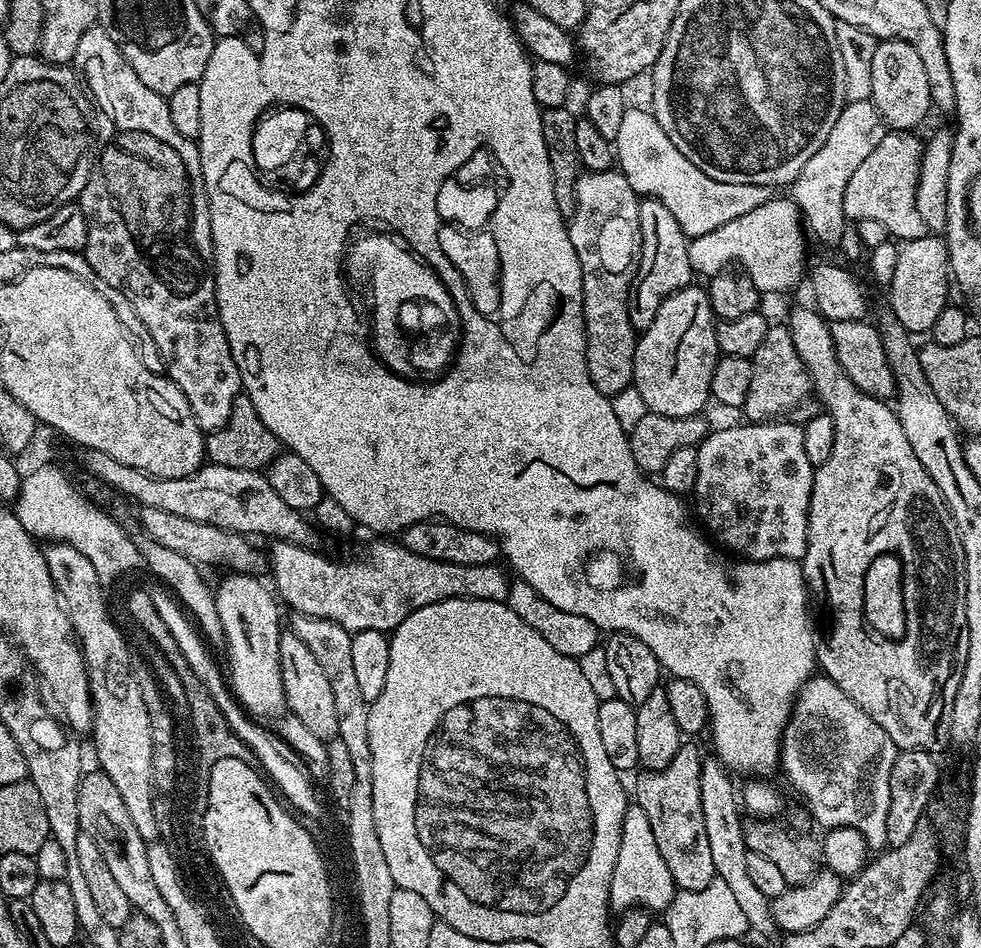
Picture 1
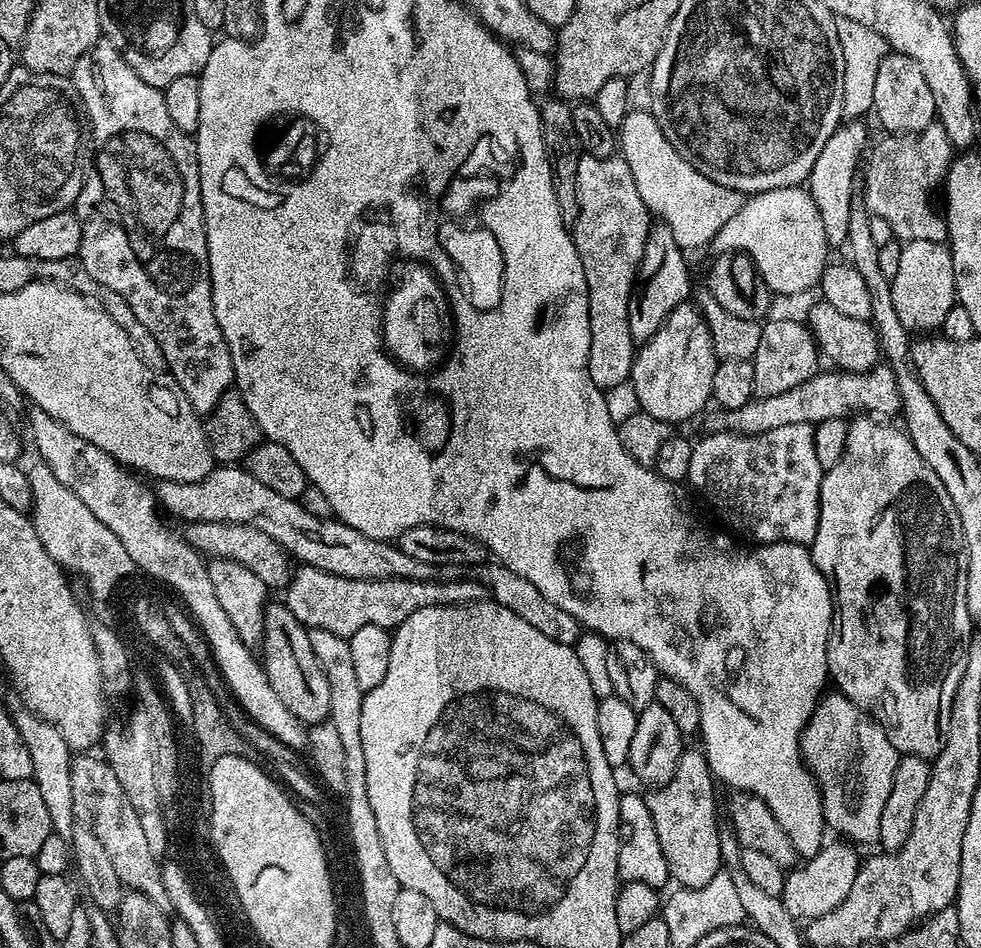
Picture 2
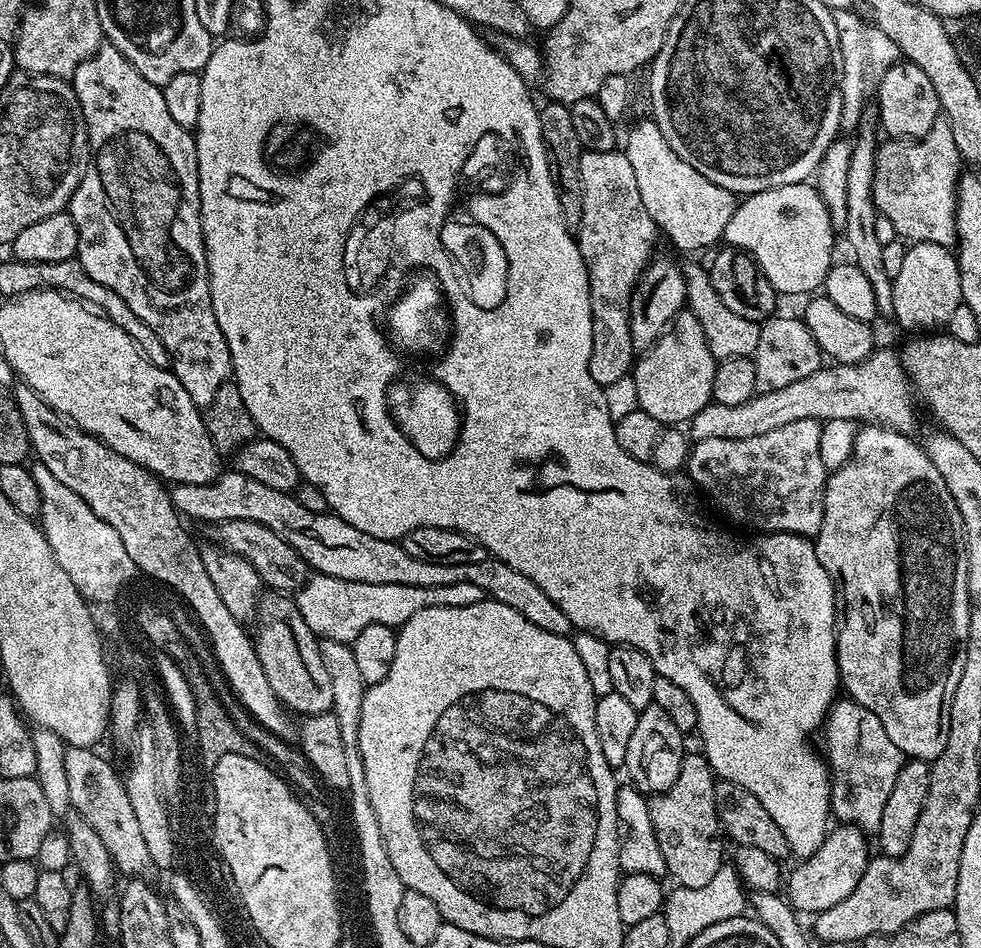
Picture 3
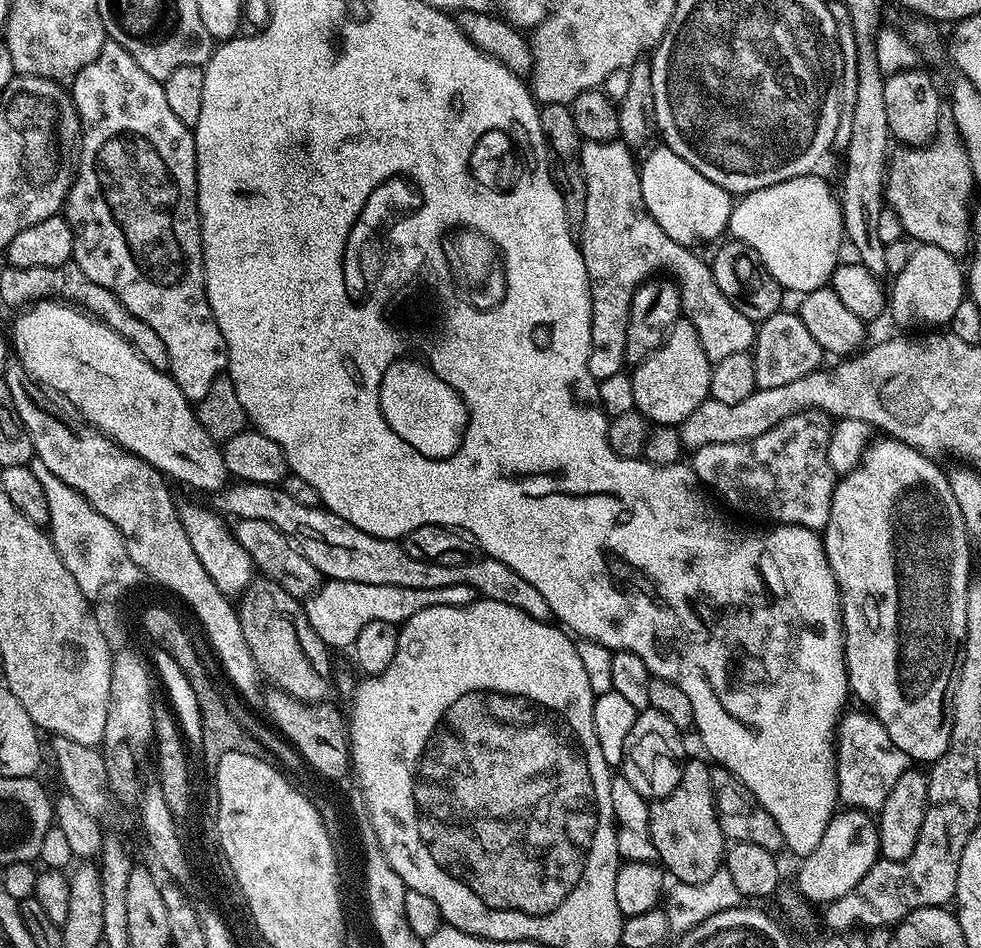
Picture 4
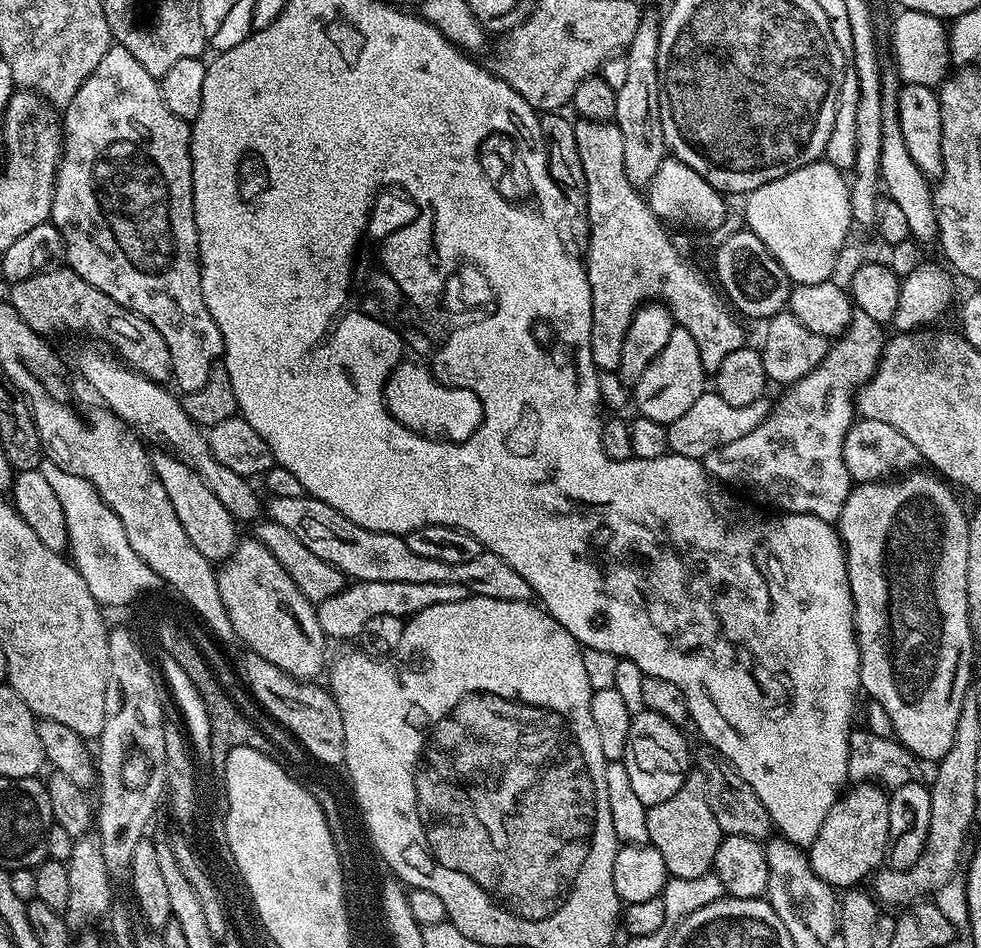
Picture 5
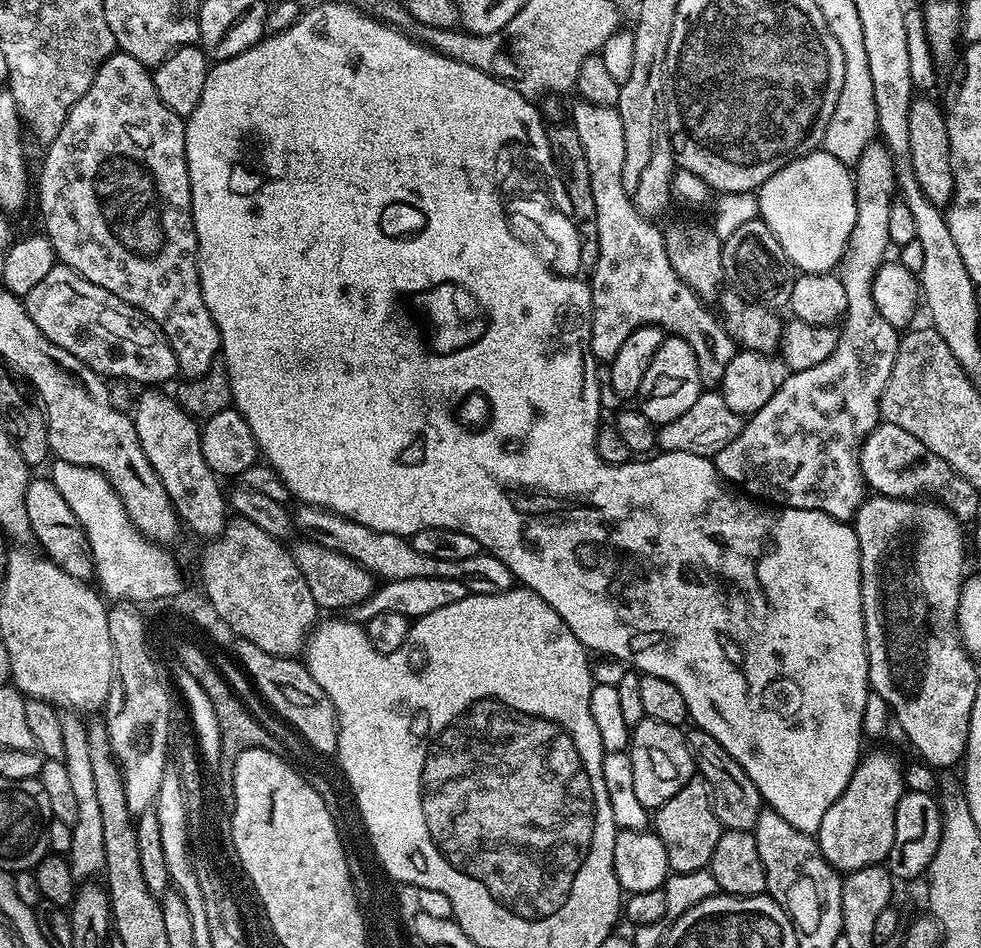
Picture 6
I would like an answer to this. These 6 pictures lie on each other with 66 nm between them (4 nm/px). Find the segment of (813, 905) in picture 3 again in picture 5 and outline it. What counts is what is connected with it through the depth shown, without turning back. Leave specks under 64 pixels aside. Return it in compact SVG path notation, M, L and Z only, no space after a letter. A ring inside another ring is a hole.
M872 782L850 788L836 801L830 814L826 814L826 822L822 822L818 838L814 838L806 852L814 874L836 890L847 890L864 882L860 880L867 881L885 863L888 850L889 793Z

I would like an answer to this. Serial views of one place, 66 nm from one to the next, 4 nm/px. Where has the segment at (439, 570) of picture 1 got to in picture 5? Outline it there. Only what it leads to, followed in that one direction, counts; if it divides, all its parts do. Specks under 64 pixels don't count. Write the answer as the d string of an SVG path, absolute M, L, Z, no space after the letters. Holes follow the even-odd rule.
M359 582L349 583L341 592L315 605L316 617L325 637L336 640L355 641L362 626L378 614L394 614L401 618L411 618L430 606L446 602L462 602L469 595L466 586L454 582Z

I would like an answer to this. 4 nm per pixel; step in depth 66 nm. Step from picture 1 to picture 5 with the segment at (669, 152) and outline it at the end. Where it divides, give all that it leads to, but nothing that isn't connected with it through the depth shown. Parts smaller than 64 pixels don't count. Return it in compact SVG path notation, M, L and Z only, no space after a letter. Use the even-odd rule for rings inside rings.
M675 158L664 159L658 174L652 176L646 199L652 212L665 225L677 224L680 228L701 228L704 234L711 234L715 228L722 226L722 222L730 215L730 208L724 205L725 197L717 188L710 186L710 182L702 178L702 174L690 170L690 166Z

